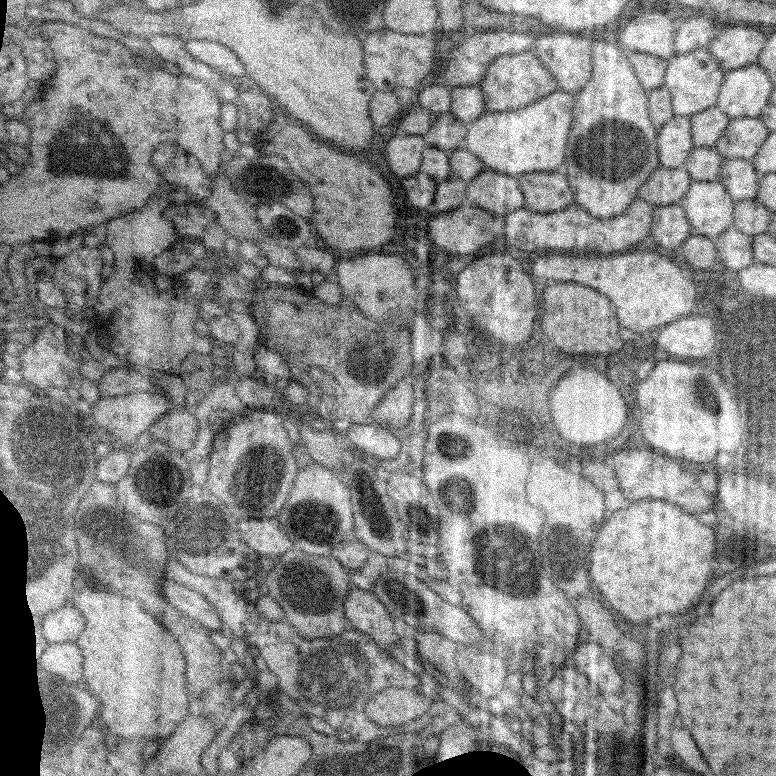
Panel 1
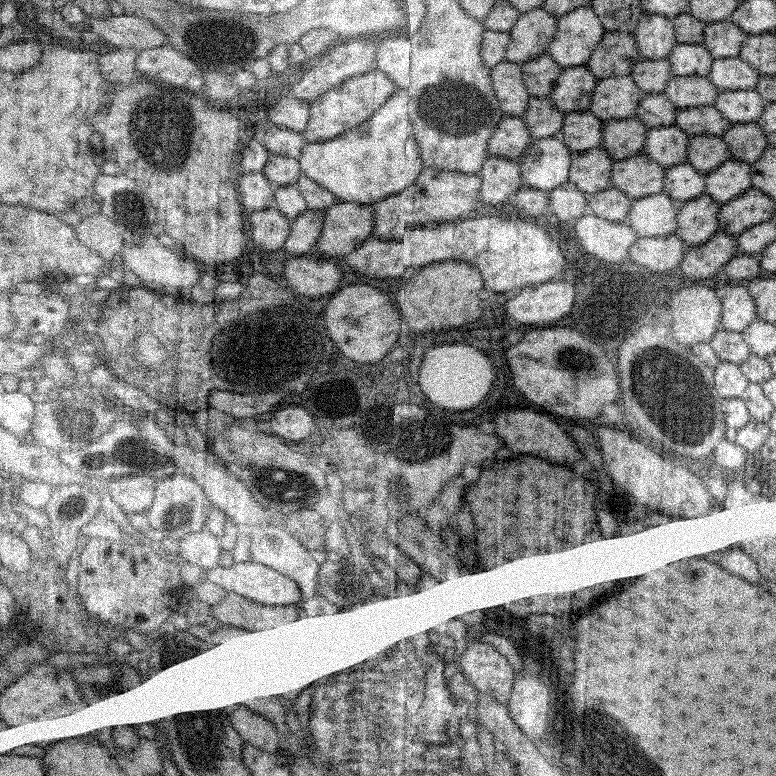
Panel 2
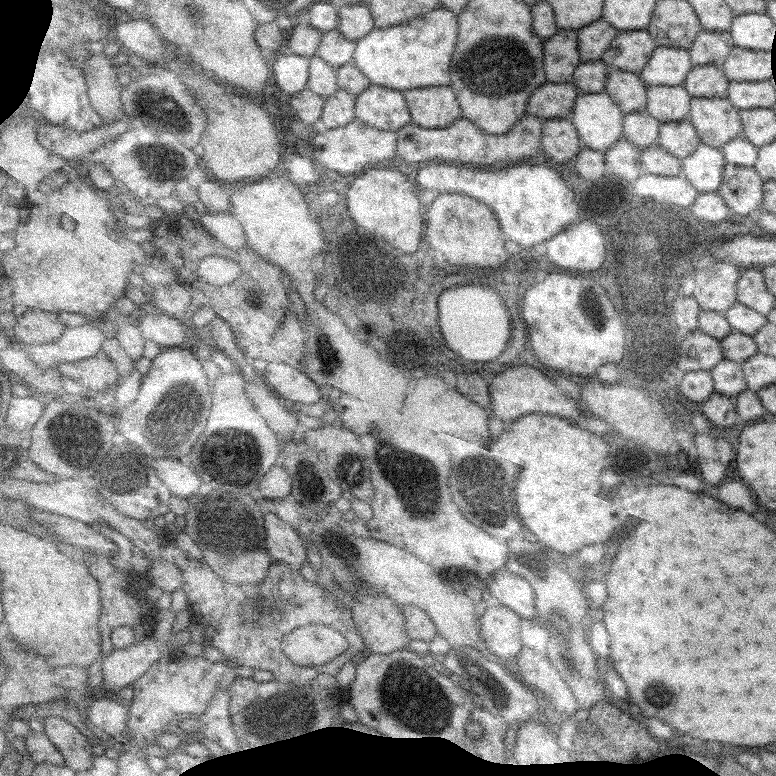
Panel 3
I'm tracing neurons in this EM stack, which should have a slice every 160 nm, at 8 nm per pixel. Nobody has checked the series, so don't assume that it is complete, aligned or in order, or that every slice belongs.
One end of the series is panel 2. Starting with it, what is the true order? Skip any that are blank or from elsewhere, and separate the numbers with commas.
2, 1, 3

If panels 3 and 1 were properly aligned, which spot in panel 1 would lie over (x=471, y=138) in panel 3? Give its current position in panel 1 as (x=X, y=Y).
(x=591, y=221)

